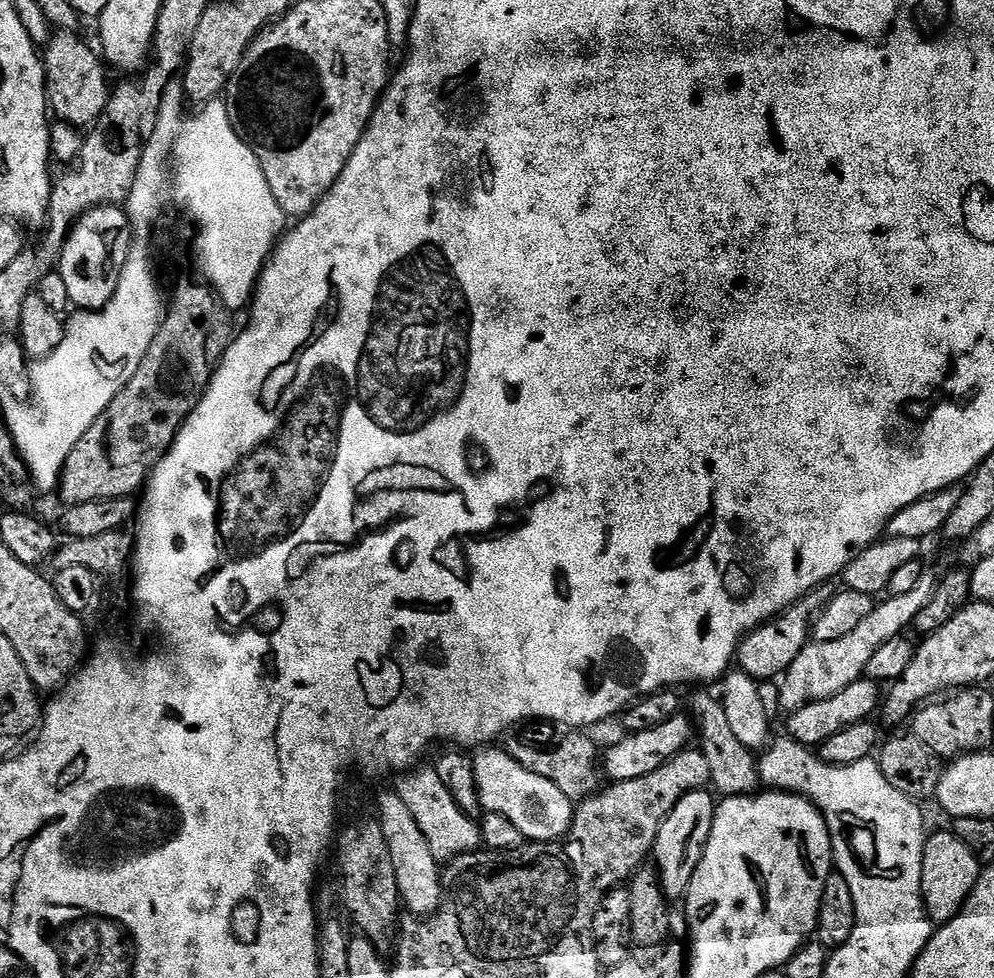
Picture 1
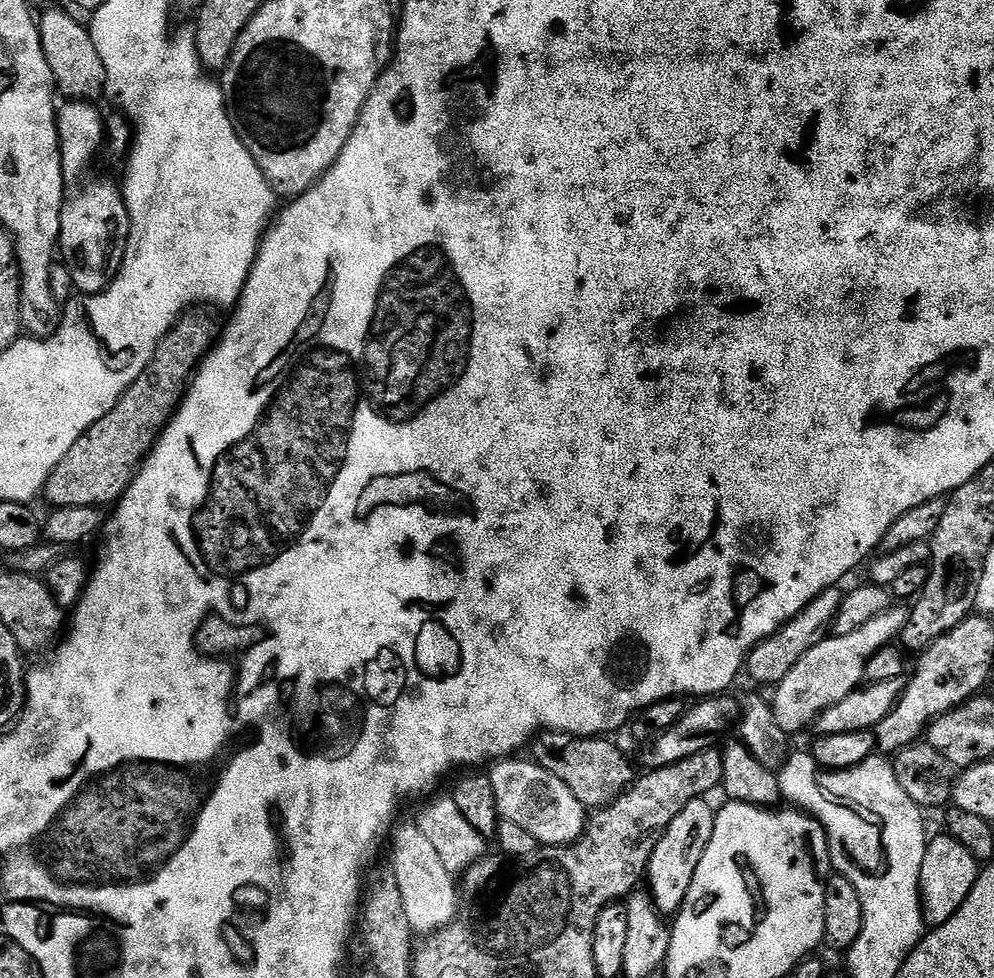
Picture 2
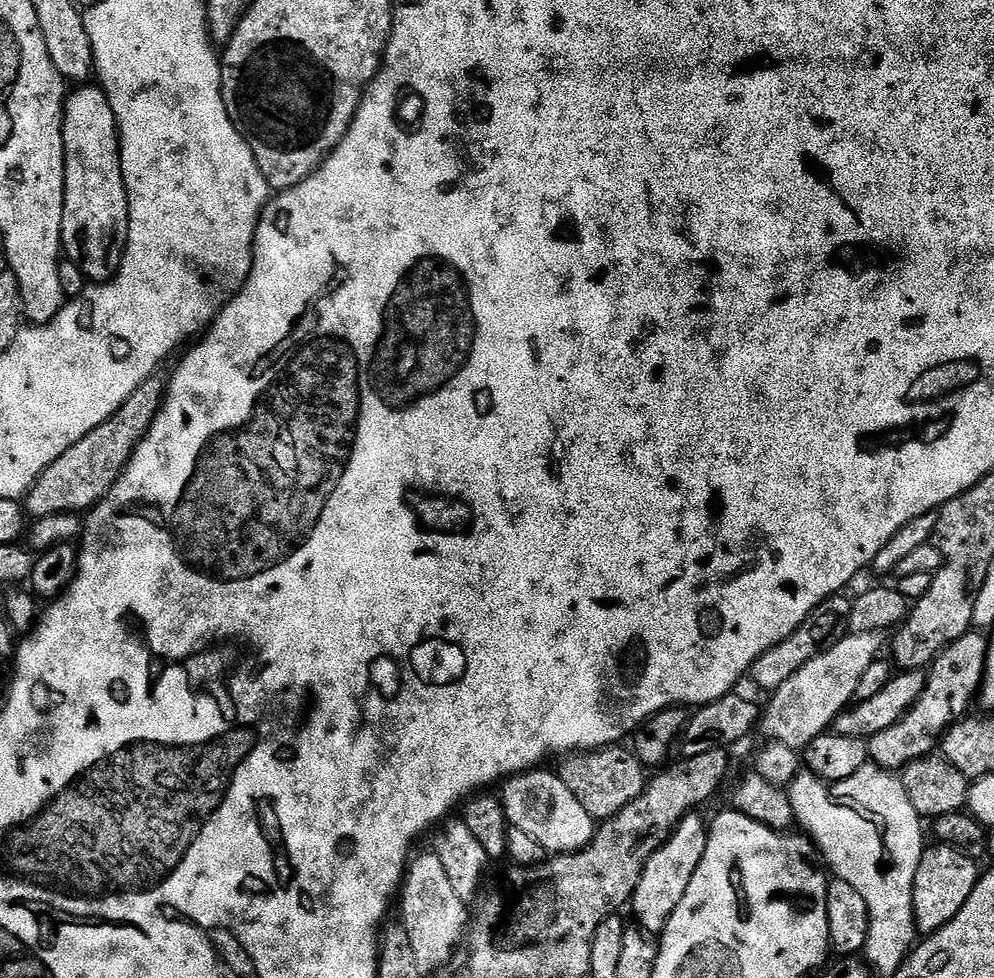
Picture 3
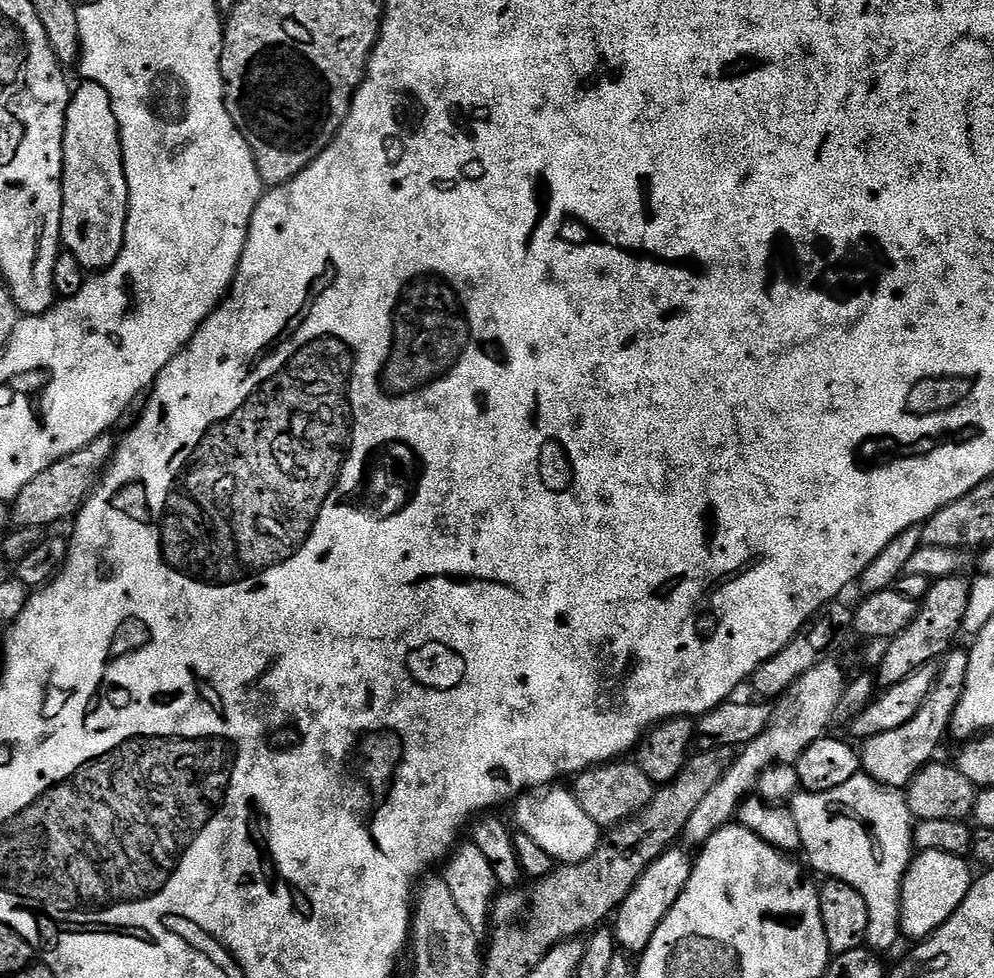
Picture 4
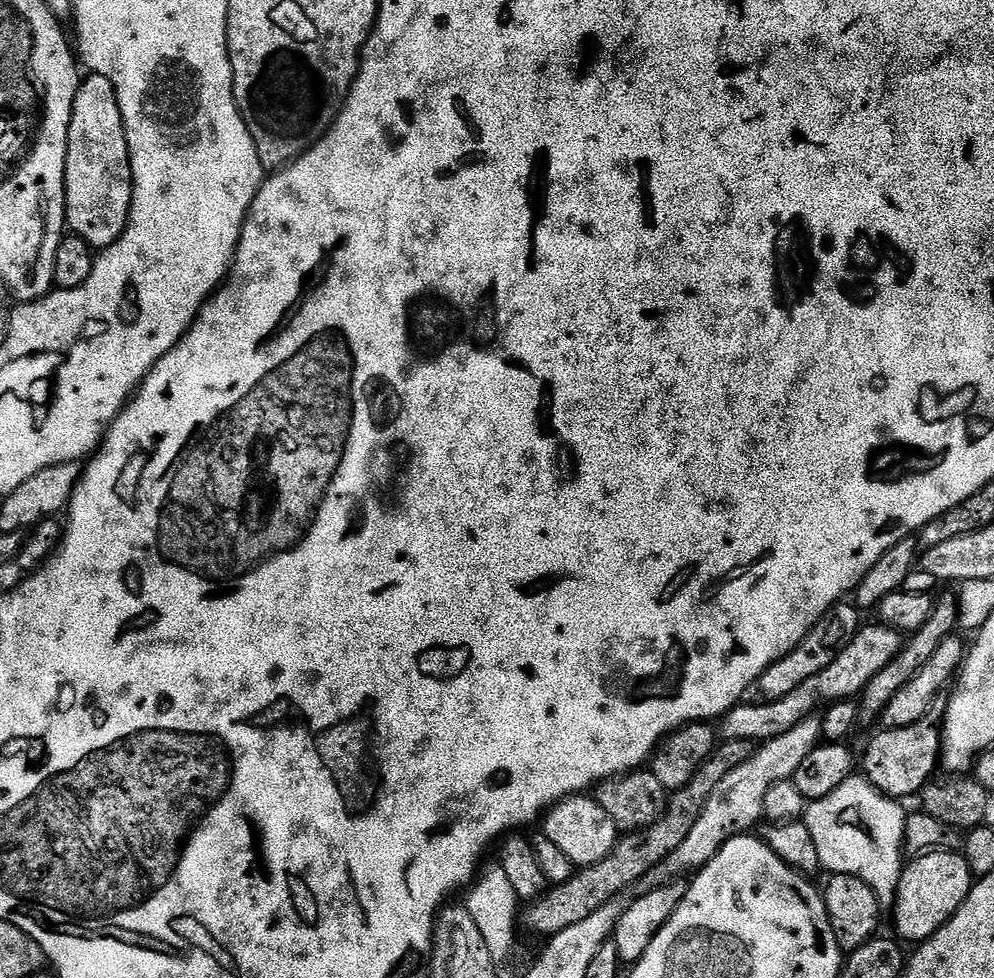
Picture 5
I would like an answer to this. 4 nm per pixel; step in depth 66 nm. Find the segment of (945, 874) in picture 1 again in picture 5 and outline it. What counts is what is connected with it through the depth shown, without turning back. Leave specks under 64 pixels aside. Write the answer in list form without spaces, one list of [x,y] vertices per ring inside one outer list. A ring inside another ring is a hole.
[[[959,851],[925,852],[922,856],[909,859],[904,873],[900,875],[900,886],[896,891],[894,911],[896,911],[897,934],[895,935],[901,941],[928,940],[960,909],[962,902],[970,894],[973,883],[974,877],[970,866]]]

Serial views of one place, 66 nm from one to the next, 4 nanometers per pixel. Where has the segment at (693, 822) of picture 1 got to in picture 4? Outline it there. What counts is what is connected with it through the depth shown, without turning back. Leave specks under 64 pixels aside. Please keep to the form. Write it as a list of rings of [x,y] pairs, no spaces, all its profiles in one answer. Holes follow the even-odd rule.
[[[673,846],[645,870],[642,878],[638,878],[634,890],[630,890],[628,897],[621,902],[614,913],[616,942],[625,953],[642,954],[648,949],[650,938],[654,938],[654,930],[658,930],[658,926],[664,921],[666,914],[674,906],[674,902],[678,902],[678,898],[686,890],[690,882],[693,863],[691,855],[688,857],[680,846]]]

